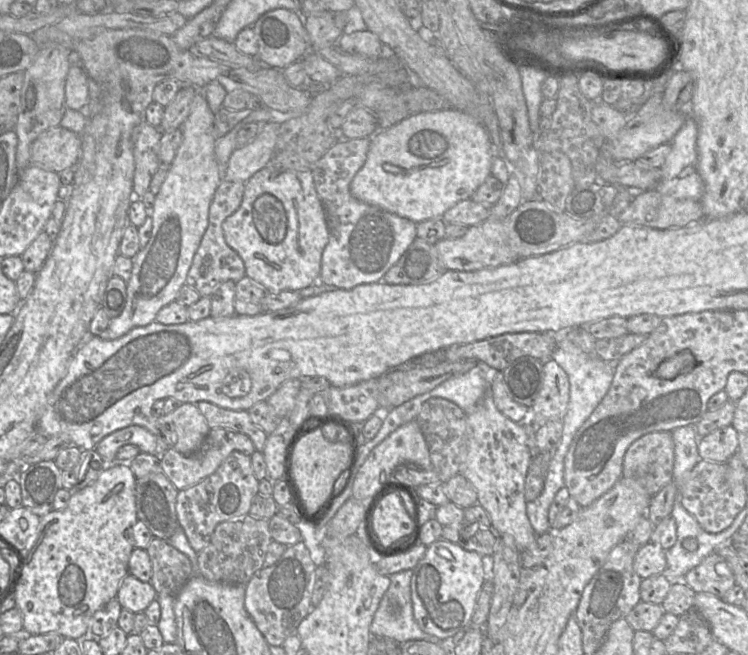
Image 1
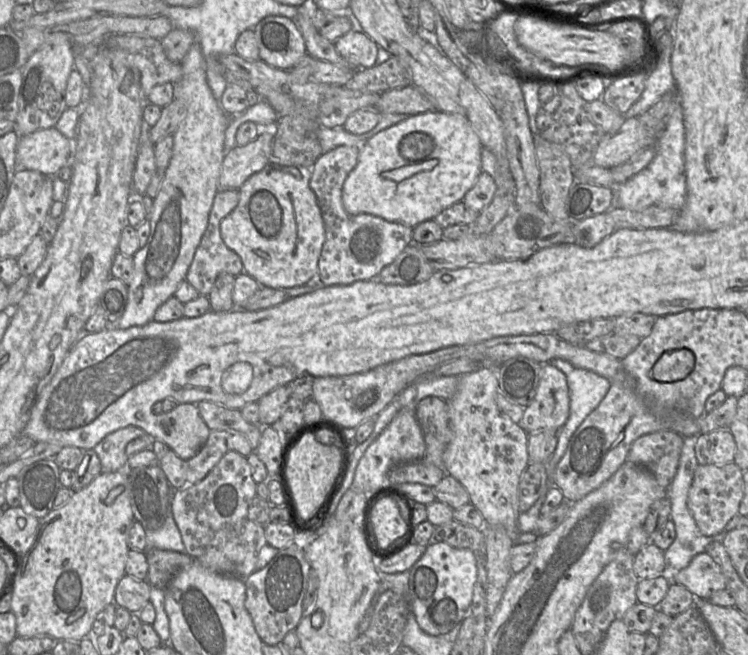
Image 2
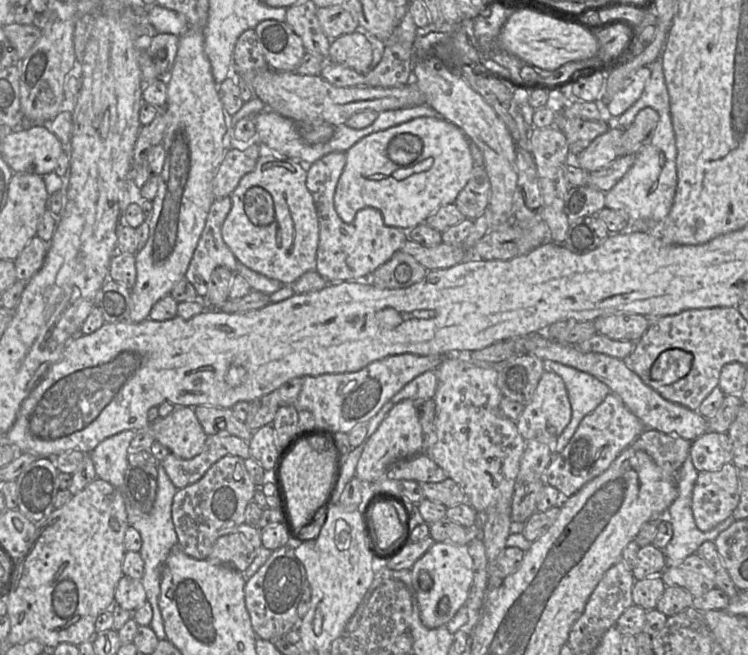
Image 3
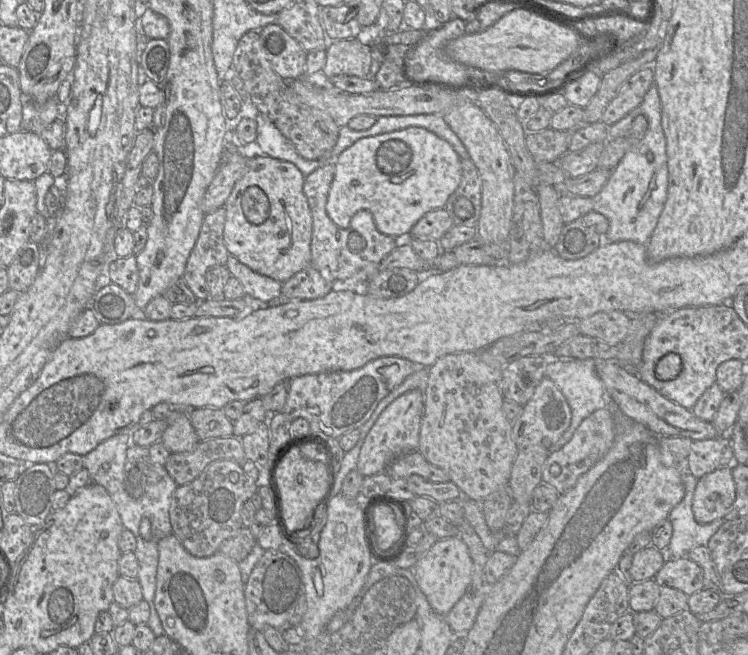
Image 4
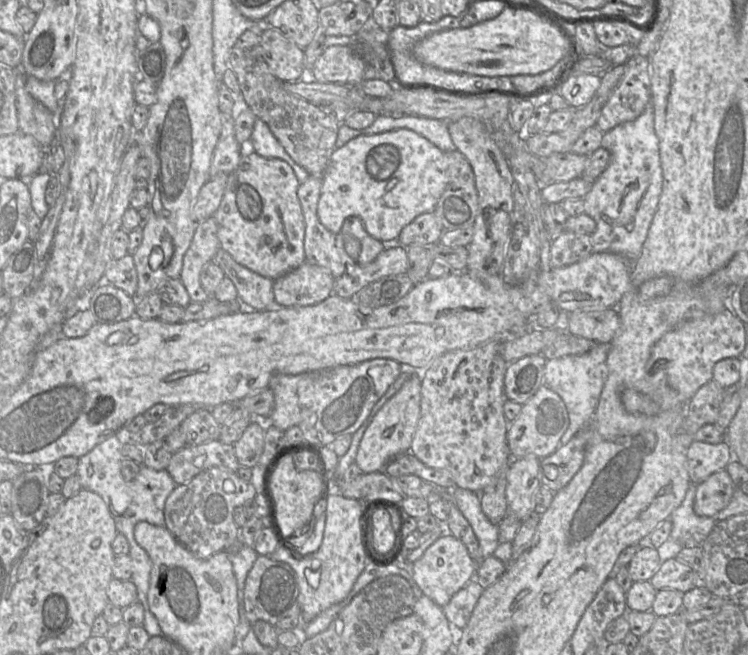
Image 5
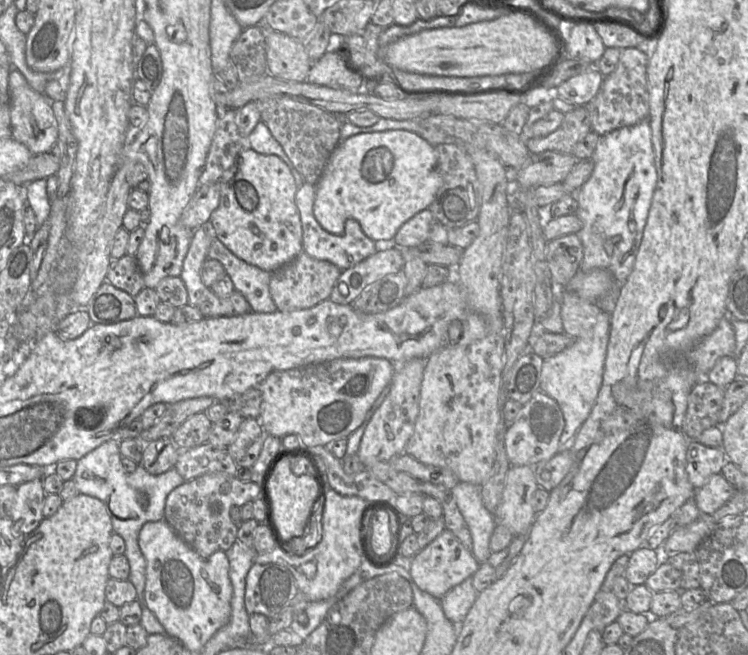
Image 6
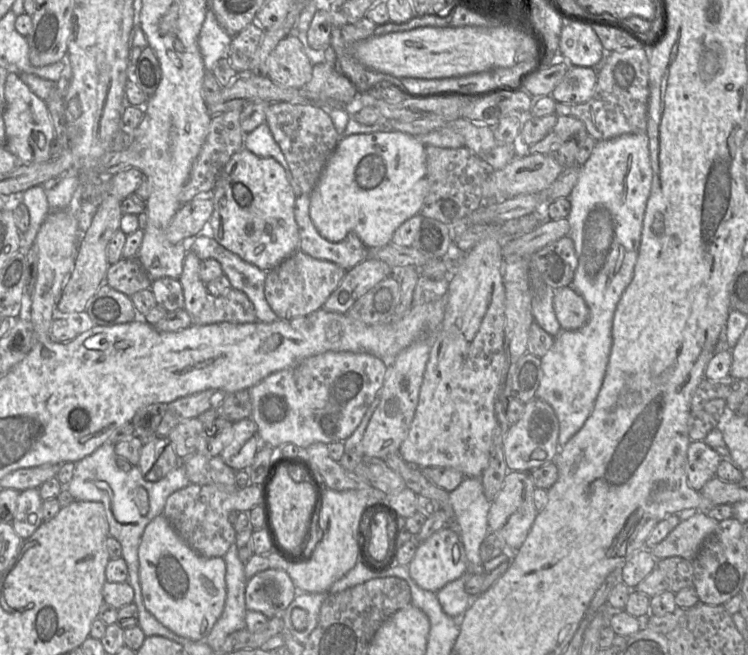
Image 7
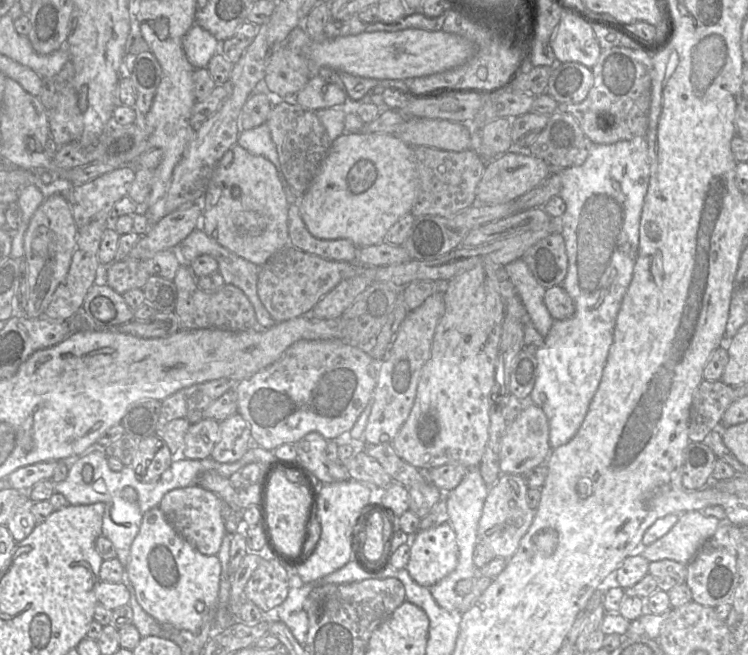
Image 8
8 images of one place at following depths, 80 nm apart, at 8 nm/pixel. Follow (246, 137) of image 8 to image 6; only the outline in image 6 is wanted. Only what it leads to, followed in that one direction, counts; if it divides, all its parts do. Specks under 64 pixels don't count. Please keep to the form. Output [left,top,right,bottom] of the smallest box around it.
[244,121,303,187]

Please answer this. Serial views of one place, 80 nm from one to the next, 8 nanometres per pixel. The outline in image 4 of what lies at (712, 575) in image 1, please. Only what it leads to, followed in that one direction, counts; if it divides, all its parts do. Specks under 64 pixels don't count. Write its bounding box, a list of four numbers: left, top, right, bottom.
[654,556,705,596]

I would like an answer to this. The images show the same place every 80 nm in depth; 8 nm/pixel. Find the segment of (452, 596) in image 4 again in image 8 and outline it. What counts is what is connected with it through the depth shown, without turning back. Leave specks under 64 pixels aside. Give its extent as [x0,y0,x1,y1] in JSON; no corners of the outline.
[406,522,458,587]

